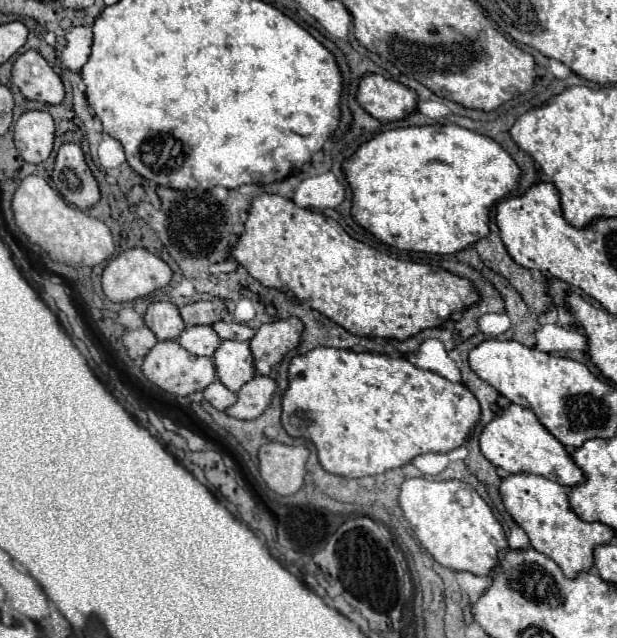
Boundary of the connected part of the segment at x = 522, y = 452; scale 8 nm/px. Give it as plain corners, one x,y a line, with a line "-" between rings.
511,403
507,409
497,411
493,421
489,421
483,427
479,437
479,447
481,453
495,467
505,469
507,473
535,473
551,481
557,481
563,487
571,487
583,481
583,473
575,465
575,461
571,461
567,449
541,425
541,421
535,417
533,411
521,405

